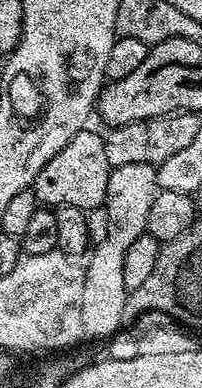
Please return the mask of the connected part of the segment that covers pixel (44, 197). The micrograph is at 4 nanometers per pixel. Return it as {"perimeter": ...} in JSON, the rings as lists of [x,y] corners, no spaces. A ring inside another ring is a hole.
{"perimeter":[[[87,128],[72,136],[72,140],[68,140],[68,144],[64,144],[64,148],[52,156],[32,189],[43,207],[71,206],[93,212],[97,206],[98,209],[105,207],[111,169],[105,137],[101,133],[98,135],[93,128]]]}

